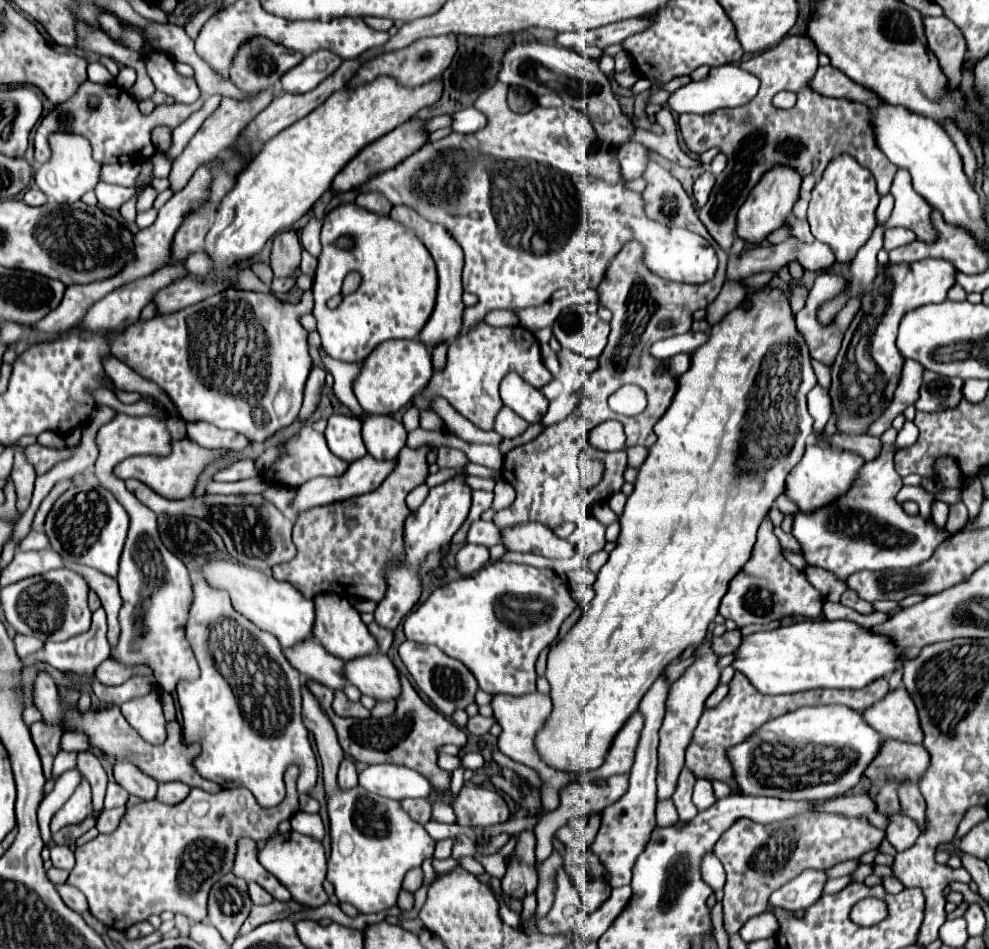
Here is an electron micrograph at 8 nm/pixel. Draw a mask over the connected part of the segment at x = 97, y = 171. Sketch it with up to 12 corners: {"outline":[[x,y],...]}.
{"outline":[[53,134],[35,182],[57,204],[93,190],[101,164],[77,134]]}

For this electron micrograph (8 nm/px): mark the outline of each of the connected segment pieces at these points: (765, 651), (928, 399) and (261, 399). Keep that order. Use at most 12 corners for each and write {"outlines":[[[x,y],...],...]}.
{"outlines":[[[851,620],[743,638],[763,694],[865,688],[917,650]],[[927,370],[915,408],[941,412],[963,398],[961,378]],[[225,290],[115,334],[183,422],[299,416],[311,290]]]}

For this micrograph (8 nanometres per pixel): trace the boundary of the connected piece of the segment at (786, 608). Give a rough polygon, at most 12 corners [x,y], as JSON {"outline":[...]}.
{"outline":[[773,522],[719,614],[737,626],[819,618],[823,596],[783,556]]}

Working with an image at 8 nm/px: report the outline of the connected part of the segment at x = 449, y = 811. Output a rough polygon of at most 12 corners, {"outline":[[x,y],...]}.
{"outline":[[443,800],[431,806],[431,820],[455,824],[453,808]]}

